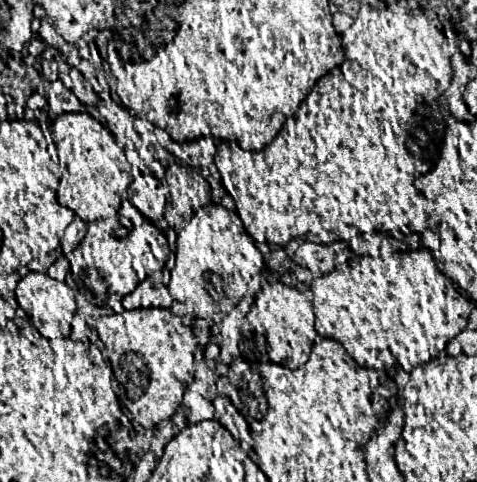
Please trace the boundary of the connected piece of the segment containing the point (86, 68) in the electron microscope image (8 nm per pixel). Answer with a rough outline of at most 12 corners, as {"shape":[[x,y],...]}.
{"shape":[[81,60],[77,69],[93,90],[100,91],[95,68],[88,60]]}

